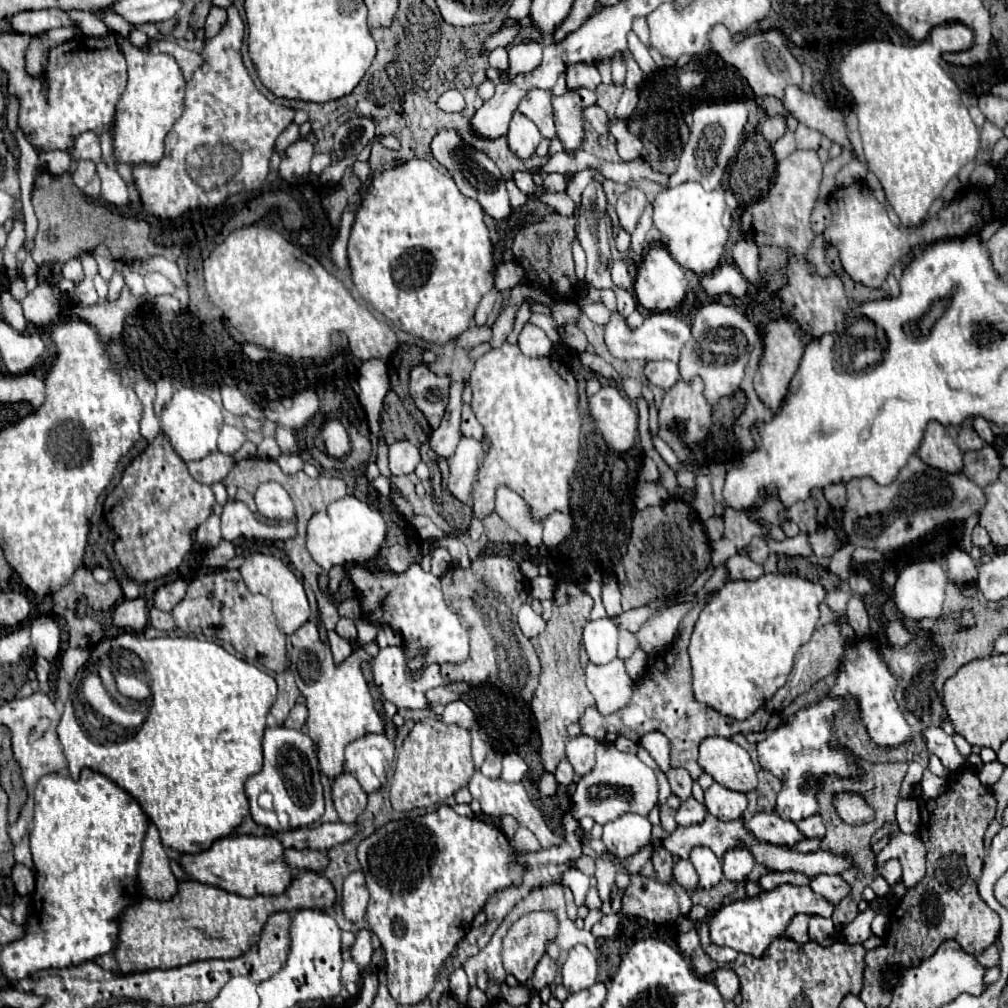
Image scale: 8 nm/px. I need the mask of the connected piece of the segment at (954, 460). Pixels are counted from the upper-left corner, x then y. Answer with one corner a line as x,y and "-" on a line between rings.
929,421
917,455
927,465
943,469
947,473
957,473
957,471
963,469
963,453
961,453
961,449
951,439
947,427
937,423
937,421

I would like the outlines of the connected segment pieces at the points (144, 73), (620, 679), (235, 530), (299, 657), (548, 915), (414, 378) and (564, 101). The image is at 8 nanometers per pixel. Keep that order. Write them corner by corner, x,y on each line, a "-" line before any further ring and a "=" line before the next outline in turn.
69,11
69,13
71,17
79,17
79,27
83,35
87,37
113,35
127,61
129,81
127,81
125,93
121,95
117,103
115,127
113,127
115,159
125,161
127,165
159,161
159,157
163,157
163,139
183,113
185,79
175,57
167,53
151,53
151,51
137,49
135,45
131,45
127,37
111,31
103,21
99,21
97,17
91,17
91,13
85,13
85,11
=
613,661
606,665
587,665
585,669
587,689
595,697
597,709
603,715
623,709
633,695
631,677
625,671
624,662
=
227,501
223,505
223,515
221,515
221,533
225,541
235,541
239,537
287,541
297,535
297,525
293,521
283,523
283,525
259,523
245,503
=
307,621
291,635
291,643
293,651
289,659
299,673
297,687
309,707
307,735
317,745
317,759
321,771
329,779
335,779
343,773
343,749
347,741
363,737
363,733
383,731
383,721
373,707
373,697
361,670
362,662
370,660
371,657
365,653
365,649
359,647
343,663
335,663
329,643
321,641
317,625
311,621
=
533,911
519,917
503,939
503,967
521,983
529,981
539,957
557,935
553,911
=
417,365
411,369
409,393
431,429
437,429
449,403
449,379
431,373
425,365
=
579,87
577,91
565,91
565,95
551,95
553,119
557,127
557,137
561,139
565,151
573,151
583,141
583,117
581,107
595,105
595,93

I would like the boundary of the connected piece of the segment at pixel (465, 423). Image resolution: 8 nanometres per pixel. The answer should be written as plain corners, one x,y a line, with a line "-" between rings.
469,383
463,387
463,419
461,419
461,433
467,437
483,439
483,427
479,425
477,417
471,411
471,387

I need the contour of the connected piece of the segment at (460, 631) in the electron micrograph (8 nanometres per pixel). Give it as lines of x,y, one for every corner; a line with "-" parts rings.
351,565
349,575
359,591
359,599
363,601
363,617
373,623
389,625
401,633
403,651
407,657
415,655
421,647
427,649
423,667
431,665
431,661
461,663
469,657
467,631
463,629
459,615
447,607
439,577
425,573
419,565
411,565
405,573
369,571
361,565

